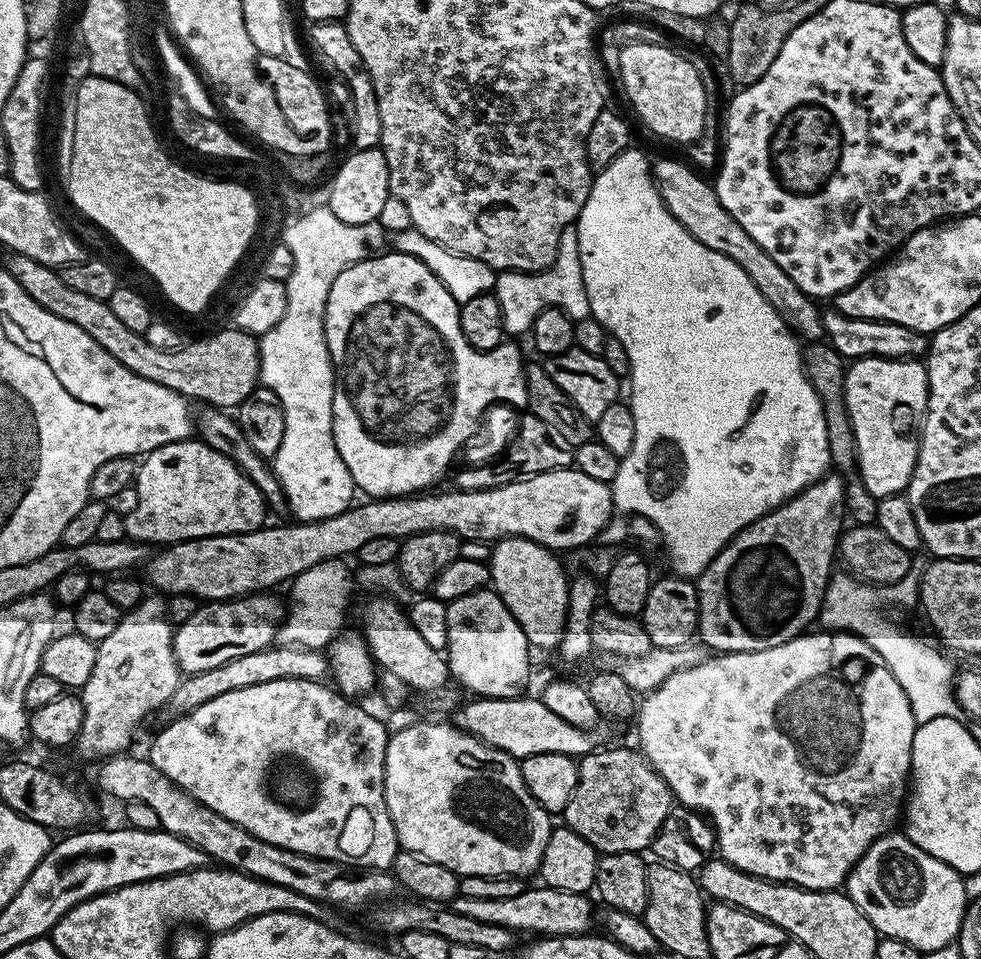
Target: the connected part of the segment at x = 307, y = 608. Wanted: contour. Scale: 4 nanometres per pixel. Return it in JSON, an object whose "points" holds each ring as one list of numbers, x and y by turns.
{"points":[[340,558,323,560,291,581,292,604,290,600,278,633,281,645,324,650,341,633,344,615,348,612,348,599,352,596,352,572,344,564,347,563]]}

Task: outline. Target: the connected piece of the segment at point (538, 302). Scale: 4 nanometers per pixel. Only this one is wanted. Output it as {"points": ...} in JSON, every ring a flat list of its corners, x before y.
{"points":[[575,225,567,227,559,239,555,262,540,272,500,272,494,289,502,310,502,327,507,334,524,335,531,329,534,318,546,308,561,308,575,322,591,317,589,298,582,279,581,254]]}

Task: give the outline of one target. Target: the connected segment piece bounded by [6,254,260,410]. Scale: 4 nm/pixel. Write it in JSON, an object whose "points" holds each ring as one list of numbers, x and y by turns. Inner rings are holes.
{"points":[[17,256,7,257,8,273,42,306,42,310,50,310,50,314,58,314,58,318,66,318,66,322,74,322,78,330,86,330,106,354,118,358,126,370,138,374,138,378,147,378,150,382,158,382,158,386,166,386,166,390,179,392,189,401,201,400,201,405,211,406,217,410,236,410,240,404,258,387,260,379,260,346,257,337,243,332,241,328,229,326,205,340,192,340,181,343,175,350,158,350,158,346,150,346,143,332,129,330,110,310,108,301,89,298,78,290,73,290,62,282,57,269,46,266,42,262,34,262,34,258]]}

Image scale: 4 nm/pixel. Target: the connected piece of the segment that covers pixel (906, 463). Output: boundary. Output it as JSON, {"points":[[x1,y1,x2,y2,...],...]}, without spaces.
{"points":[[871,356,870,358,862,358,861,360,853,360,847,365,844,373,844,393,846,394,846,406,850,414,850,422,854,430,854,438,856,439,856,464,858,472,860,468,859,483,866,490,870,490,870,494,874,497,881,496,899,496,907,489,912,471,916,465,918,458,918,450,920,449,920,438,918,429,921,427,924,412,928,409,928,370,927,367,919,359,909,358,907,360,891,360,890,358,878,358]]}

